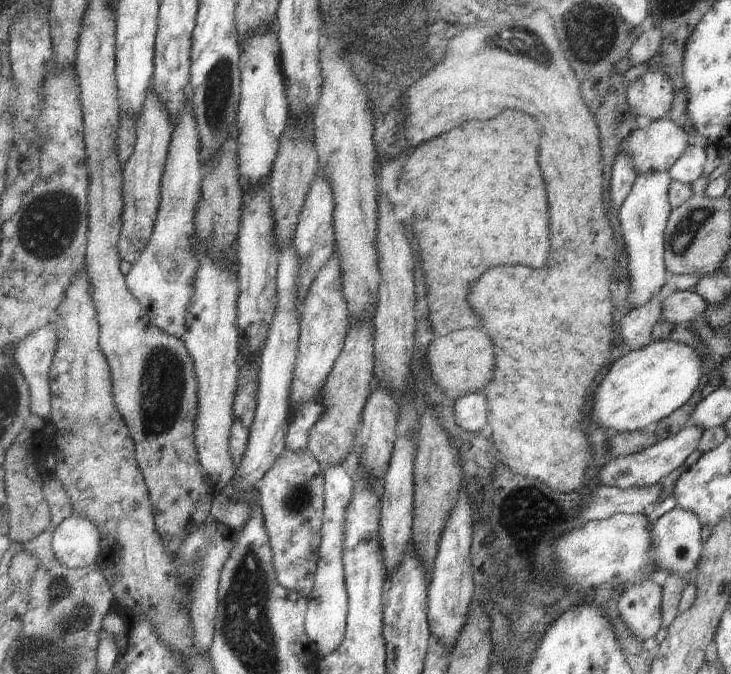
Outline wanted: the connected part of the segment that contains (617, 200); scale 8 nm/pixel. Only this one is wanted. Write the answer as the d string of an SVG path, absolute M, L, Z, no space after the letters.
M620 151L613 161L608 180L608 202L617 210L627 196L636 174L630 165L630 159Z

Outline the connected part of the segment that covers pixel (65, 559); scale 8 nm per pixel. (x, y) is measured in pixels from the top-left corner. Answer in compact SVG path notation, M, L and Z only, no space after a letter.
M73 514L56 528L52 547L63 566L90 567L96 564L100 540L100 530L91 519Z

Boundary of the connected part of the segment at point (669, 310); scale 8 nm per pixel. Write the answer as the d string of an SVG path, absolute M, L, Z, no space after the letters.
M689 291L664 293L660 304L661 318L673 324L692 324L695 316L701 317L706 311L706 302Z

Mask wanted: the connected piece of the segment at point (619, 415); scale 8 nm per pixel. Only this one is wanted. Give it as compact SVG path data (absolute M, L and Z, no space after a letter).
M669 339L649 342L622 355L605 371L605 378L593 395L593 423L616 433L651 429L689 400L699 382L697 362L695 350Z

